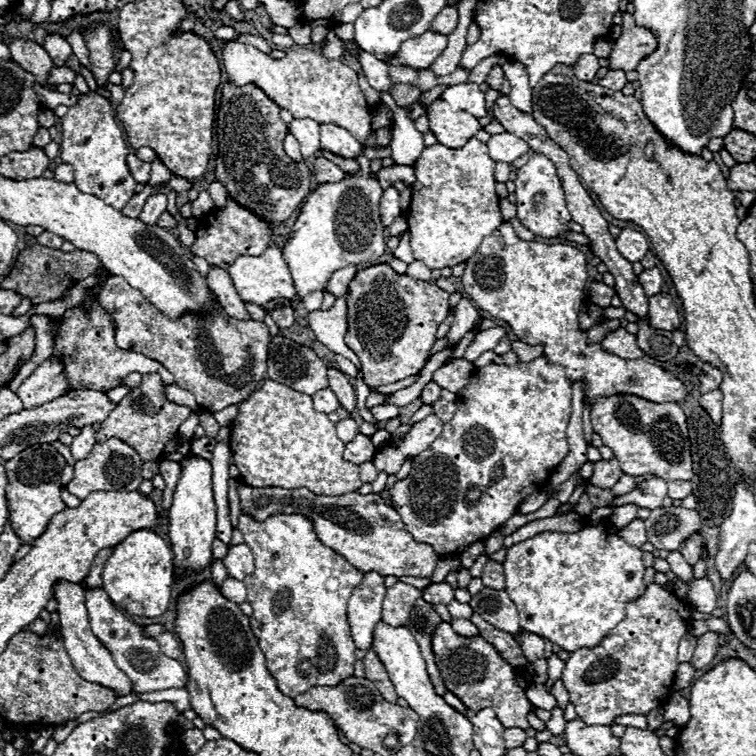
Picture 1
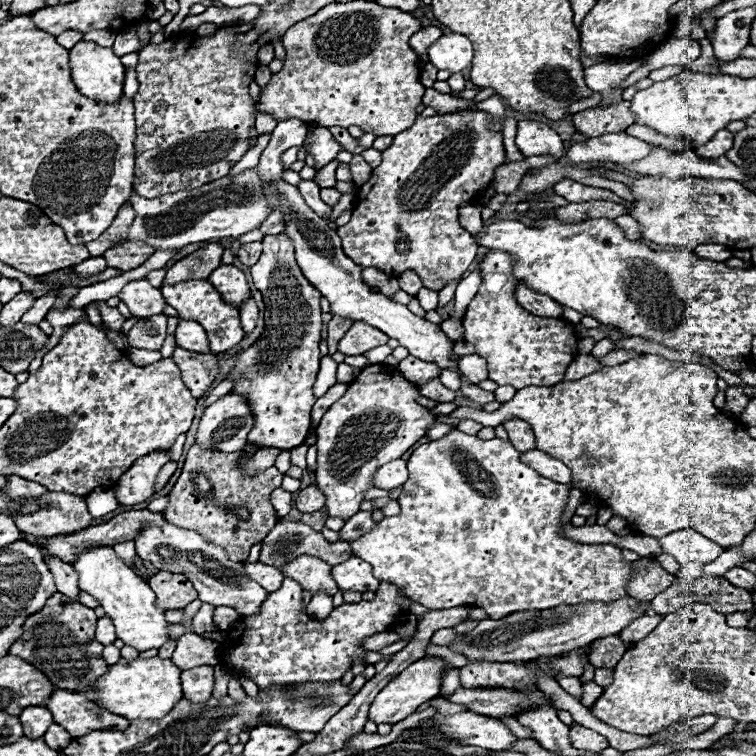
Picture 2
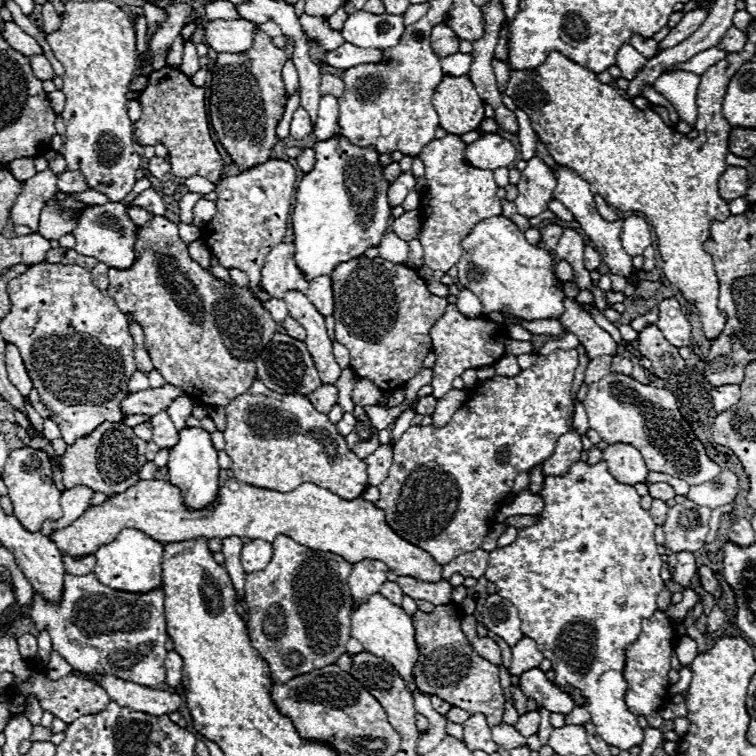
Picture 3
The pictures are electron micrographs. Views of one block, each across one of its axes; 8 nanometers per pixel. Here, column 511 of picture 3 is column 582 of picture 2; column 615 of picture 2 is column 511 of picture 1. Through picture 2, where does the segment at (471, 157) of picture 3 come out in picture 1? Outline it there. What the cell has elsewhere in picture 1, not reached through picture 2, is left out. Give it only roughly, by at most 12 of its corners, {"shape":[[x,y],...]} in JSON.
{"shape":[[510,132],[490,136],[494,162],[512,164],[528,144]]}

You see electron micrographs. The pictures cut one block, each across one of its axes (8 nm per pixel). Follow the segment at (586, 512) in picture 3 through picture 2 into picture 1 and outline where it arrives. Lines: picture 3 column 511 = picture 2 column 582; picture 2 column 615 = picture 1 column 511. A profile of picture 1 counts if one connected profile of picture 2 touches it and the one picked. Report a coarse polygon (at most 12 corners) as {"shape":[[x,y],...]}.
{"shape":[[612,522],[506,548],[520,626],[598,646],[644,594]]}

